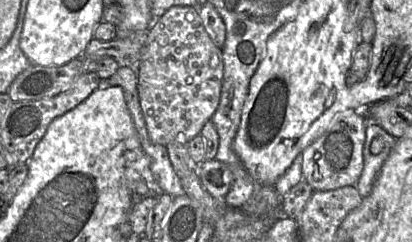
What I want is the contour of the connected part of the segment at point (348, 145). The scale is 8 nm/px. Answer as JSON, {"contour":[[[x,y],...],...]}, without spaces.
{"contour":[[[348,109],[336,114],[327,130],[303,152],[302,173],[314,191],[328,191],[357,184],[364,167],[365,111]]]}

